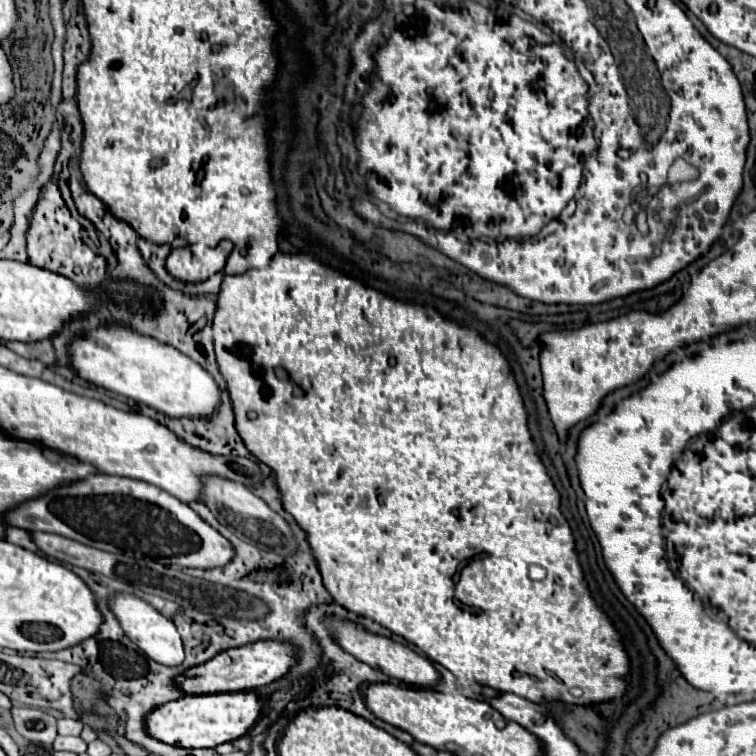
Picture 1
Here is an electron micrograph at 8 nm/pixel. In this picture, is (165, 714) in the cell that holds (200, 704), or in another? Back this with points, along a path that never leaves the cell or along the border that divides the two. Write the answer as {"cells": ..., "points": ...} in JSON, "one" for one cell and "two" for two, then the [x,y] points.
{"cells":"one","points":[[165,708]]}

